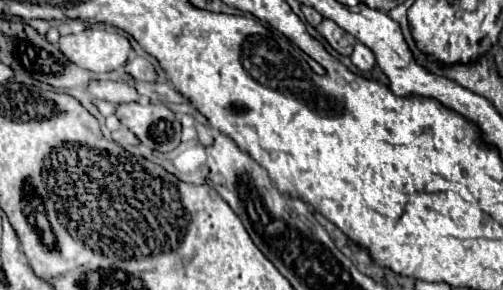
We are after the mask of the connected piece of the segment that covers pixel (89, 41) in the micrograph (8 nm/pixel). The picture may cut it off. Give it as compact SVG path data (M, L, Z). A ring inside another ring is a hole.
M84 29L80 35L60 37L60 51L82 69L108 73L126 65L132 45L120 33Z

